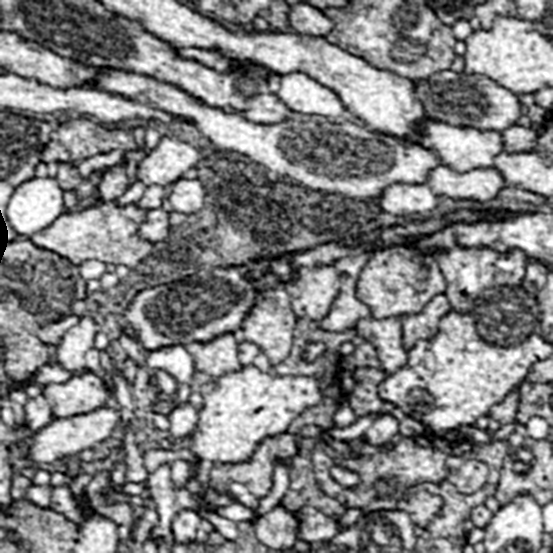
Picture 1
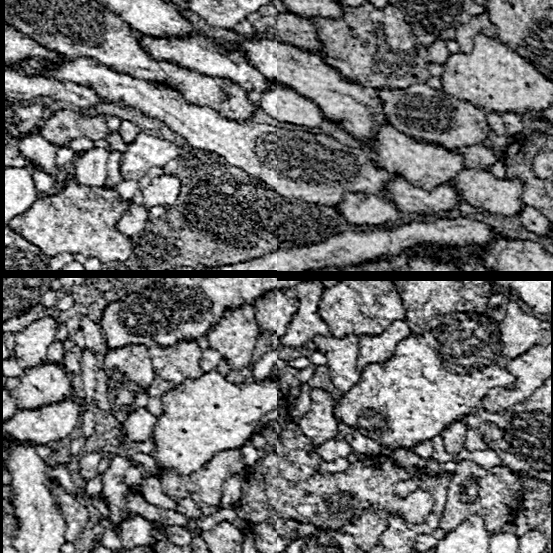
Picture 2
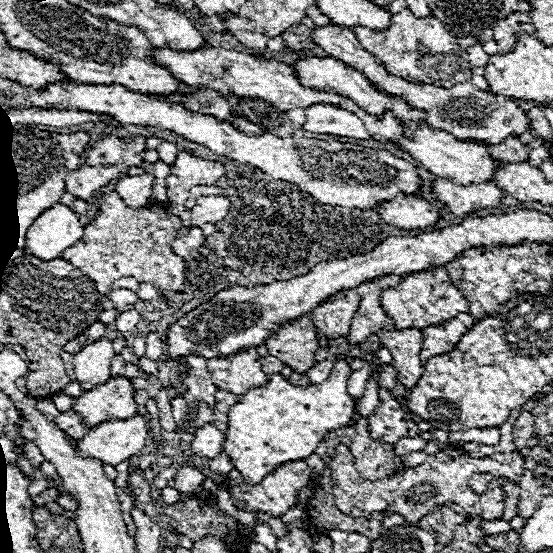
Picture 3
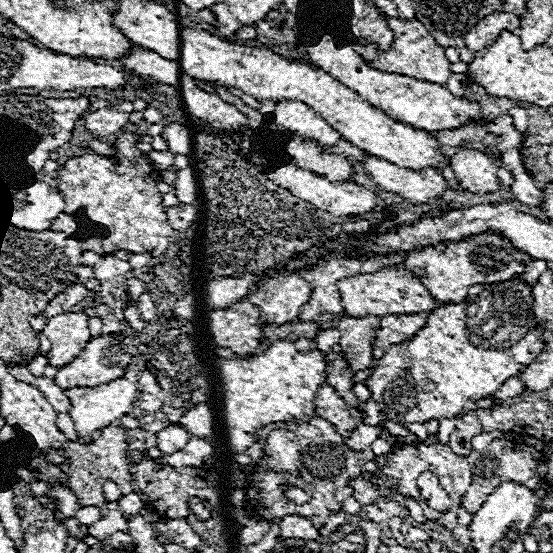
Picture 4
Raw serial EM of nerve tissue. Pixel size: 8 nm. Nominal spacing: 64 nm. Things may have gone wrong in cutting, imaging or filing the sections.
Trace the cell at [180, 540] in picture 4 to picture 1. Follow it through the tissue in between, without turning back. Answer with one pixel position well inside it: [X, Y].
[186, 525]

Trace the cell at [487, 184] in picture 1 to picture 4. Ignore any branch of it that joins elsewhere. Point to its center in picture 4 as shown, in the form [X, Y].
[423, 185]

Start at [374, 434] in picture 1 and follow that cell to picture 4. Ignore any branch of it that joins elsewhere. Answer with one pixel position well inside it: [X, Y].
[363, 437]

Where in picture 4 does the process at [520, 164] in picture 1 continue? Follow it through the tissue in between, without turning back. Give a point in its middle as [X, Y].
[476, 173]

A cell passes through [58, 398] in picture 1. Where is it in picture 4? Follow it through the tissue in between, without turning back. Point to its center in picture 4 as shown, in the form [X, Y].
[107, 358]

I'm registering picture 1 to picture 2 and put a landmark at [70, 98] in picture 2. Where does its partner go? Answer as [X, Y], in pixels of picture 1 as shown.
[90, 107]

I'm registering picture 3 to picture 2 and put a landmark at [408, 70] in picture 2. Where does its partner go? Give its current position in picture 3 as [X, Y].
[449, 72]

